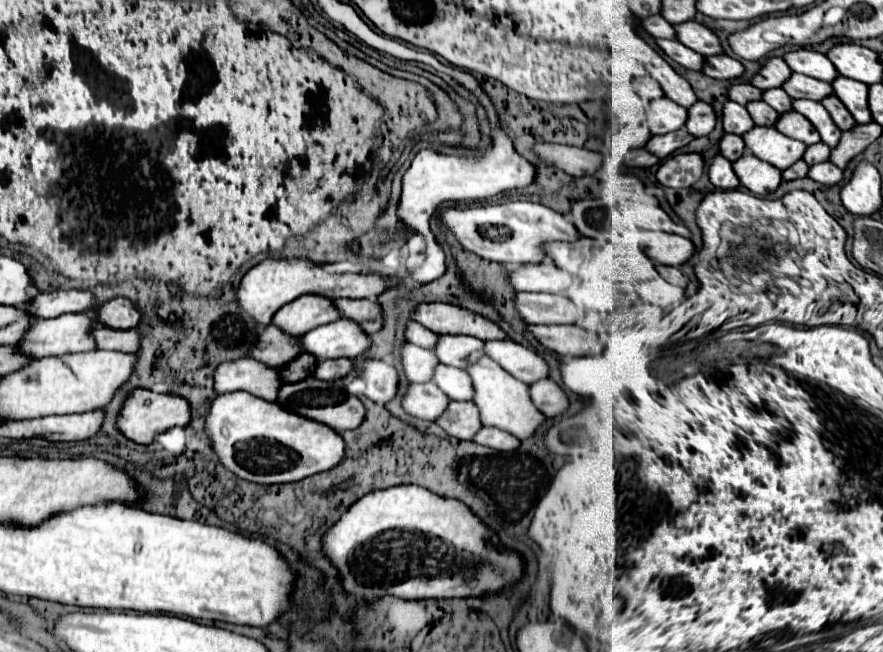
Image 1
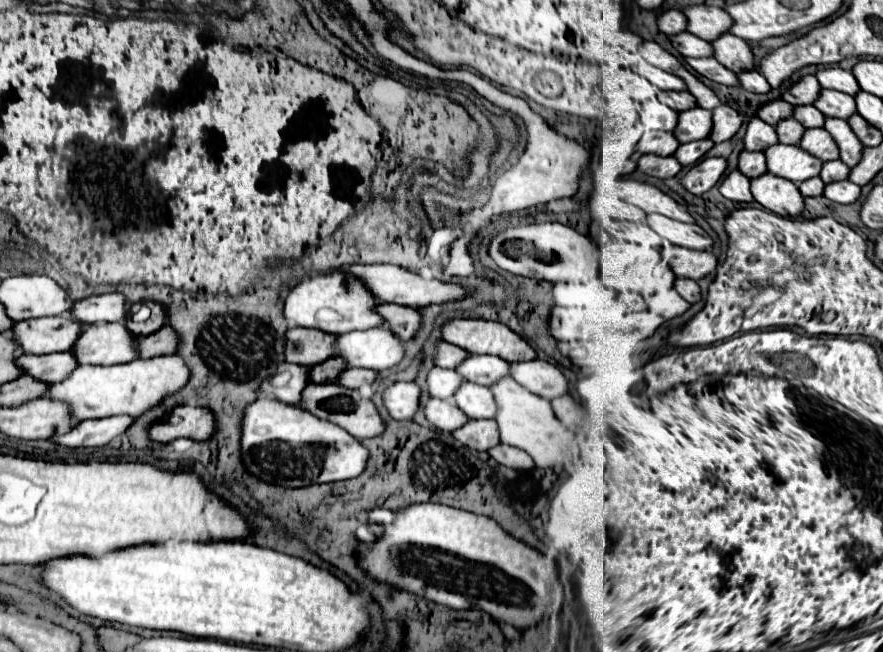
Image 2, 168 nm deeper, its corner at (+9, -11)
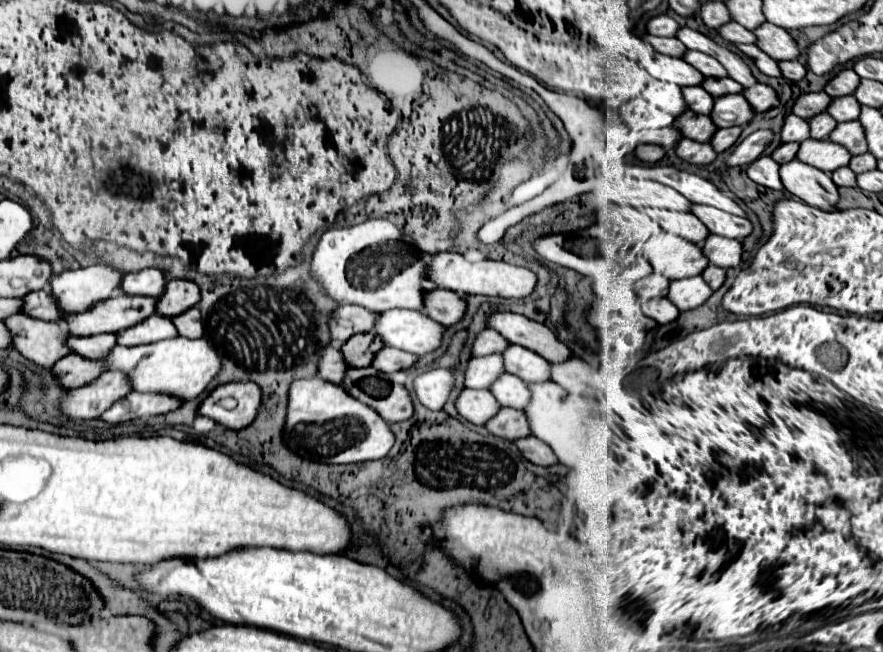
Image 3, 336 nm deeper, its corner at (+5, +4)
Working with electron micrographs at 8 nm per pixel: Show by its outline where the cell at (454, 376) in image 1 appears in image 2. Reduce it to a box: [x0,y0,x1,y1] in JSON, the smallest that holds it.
[453,382,495,418]

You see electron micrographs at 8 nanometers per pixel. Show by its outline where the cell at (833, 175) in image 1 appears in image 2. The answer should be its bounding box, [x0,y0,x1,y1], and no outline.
[823,180,861,204]

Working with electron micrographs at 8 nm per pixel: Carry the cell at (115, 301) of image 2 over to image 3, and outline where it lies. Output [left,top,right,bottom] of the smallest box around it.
[123,269,167,297]

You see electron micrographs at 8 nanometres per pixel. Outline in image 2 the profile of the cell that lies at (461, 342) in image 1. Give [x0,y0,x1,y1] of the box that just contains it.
[455,354,509,386]

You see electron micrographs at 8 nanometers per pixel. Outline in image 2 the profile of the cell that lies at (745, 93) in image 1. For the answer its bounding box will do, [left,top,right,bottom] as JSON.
[757,100,791,124]

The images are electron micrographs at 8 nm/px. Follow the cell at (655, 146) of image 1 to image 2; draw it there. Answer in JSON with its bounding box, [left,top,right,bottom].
[673,140,715,166]

